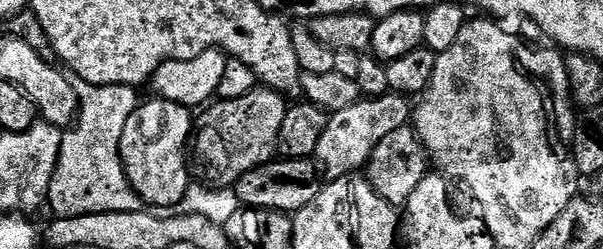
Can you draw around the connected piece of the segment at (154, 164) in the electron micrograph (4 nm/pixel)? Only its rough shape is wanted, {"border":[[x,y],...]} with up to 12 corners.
{"border":[[162,99],[138,104],[121,165],[146,206],[190,192],[195,117]]}

